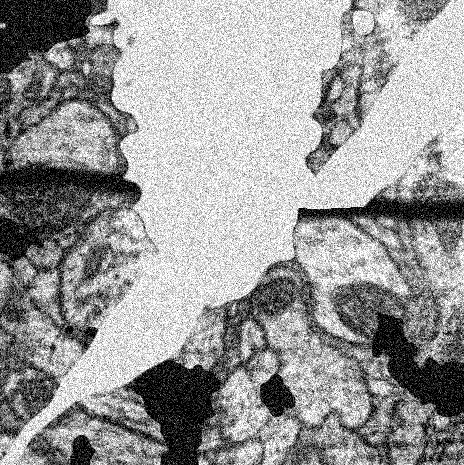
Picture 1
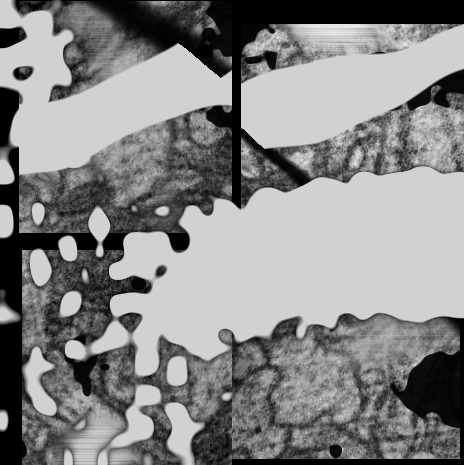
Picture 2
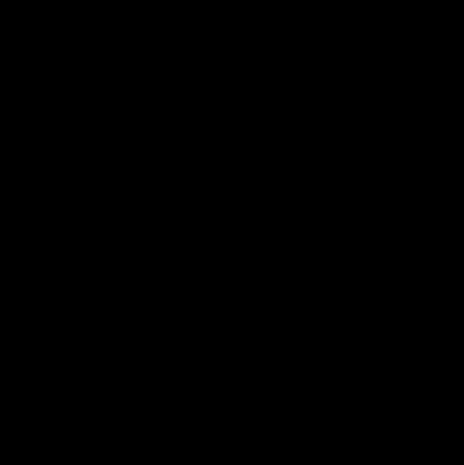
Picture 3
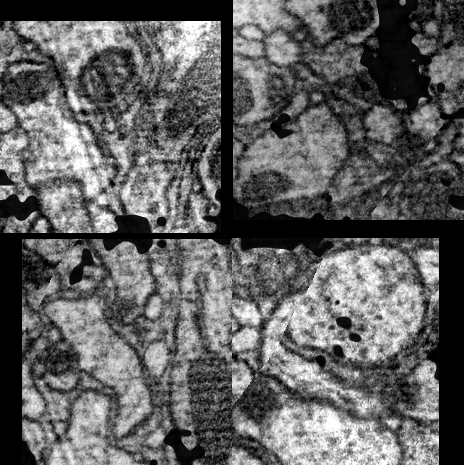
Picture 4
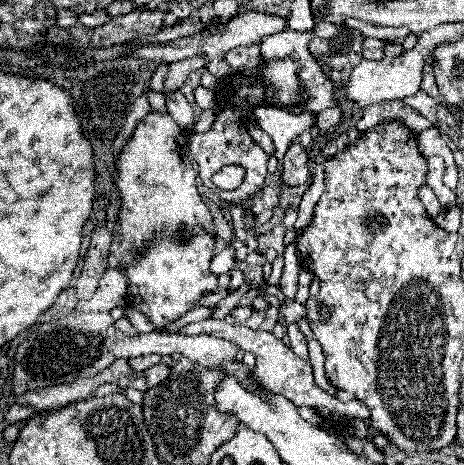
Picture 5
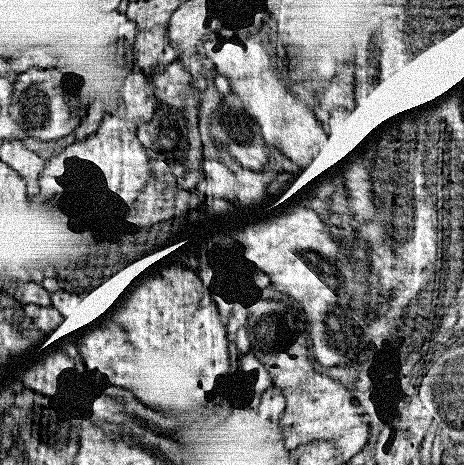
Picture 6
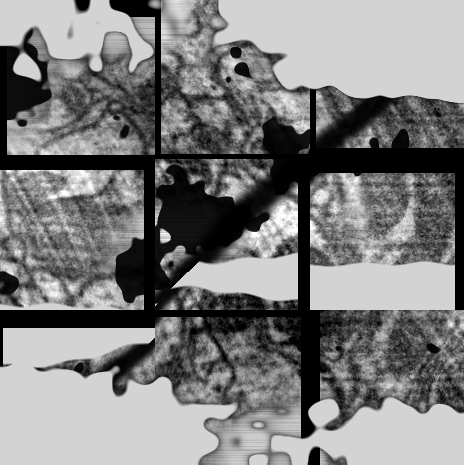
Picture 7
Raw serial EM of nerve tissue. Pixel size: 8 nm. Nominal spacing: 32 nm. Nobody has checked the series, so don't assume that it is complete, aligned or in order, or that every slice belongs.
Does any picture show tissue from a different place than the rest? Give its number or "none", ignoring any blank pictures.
5

